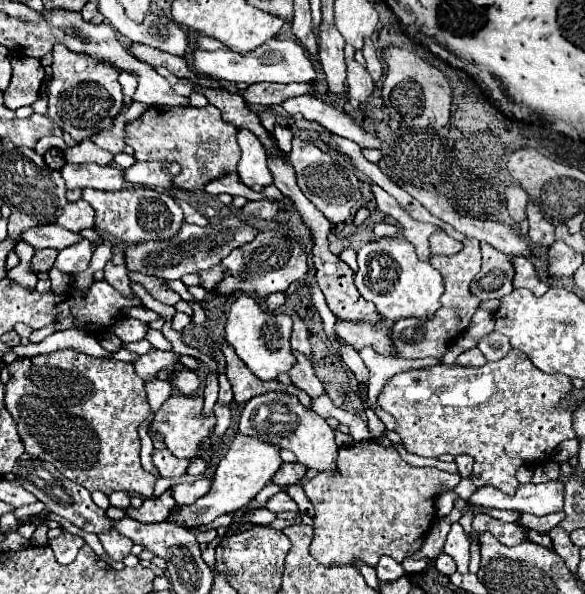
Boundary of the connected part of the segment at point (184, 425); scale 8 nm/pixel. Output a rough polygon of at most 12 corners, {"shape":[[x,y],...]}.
{"shape":[[172,395],[156,411],[150,433],[166,447],[194,459],[212,433],[214,415],[204,399]]}

